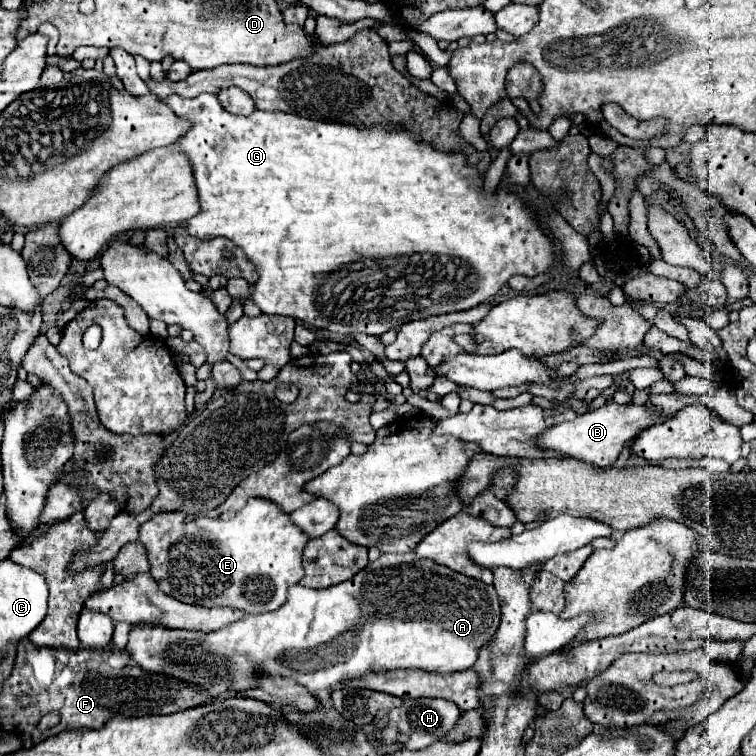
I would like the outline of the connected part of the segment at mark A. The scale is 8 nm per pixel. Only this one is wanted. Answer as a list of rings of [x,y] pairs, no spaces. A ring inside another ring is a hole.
[[[408,552],[382,554],[376,562],[368,562],[354,578],[332,588],[312,590],[296,584],[288,588],[288,598],[280,608],[264,614],[246,614],[246,618],[214,632],[174,632],[164,626],[132,626],[126,650],[142,670],[166,674],[190,686],[202,686],[210,698],[240,696],[256,688],[262,676],[292,678],[310,694],[318,694],[322,690],[342,690],[344,682],[362,678],[368,672],[428,670],[452,674],[470,670],[498,626],[500,598],[492,584],[452,572],[446,566]]]

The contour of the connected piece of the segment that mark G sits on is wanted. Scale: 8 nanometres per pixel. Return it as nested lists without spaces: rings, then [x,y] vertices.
[[[170,94],[166,98],[162,96],[156,98],[164,102],[168,108],[172,108],[178,114],[178,118],[190,122],[188,132],[182,138],[178,138],[176,144],[192,164],[200,212],[190,220],[186,220],[182,226],[190,236],[198,236],[204,240],[224,236],[244,250],[246,258],[254,264],[258,272],[258,280],[252,284],[250,300],[264,314],[292,316],[304,320],[310,326],[326,328],[336,334],[364,332],[380,336],[390,328],[398,330],[398,326],[410,320],[422,320],[434,314],[450,314],[480,304],[488,304],[494,300],[498,290],[508,282],[512,274],[518,272],[532,278],[542,274],[552,262],[552,242],[544,236],[532,212],[524,208],[522,200],[516,194],[506,192],[502,188],[498,188],[494,194],[484,194],[480,182],[482,178],[478,178],[478,172],[470,170],[470,166],[466,166],[466,162],[462,162],[458,154],[438,154],[438,150],[430,150],[430,146],[414,142],[410,134],[402,134],[400,130],[382,130],[382,126],[356,128],[334,122],[314,122],[288,112],[254,110],[250,116],[236,116],[220,106],[216,94],[200,94],[196,98],[182,98],[178,94]]]

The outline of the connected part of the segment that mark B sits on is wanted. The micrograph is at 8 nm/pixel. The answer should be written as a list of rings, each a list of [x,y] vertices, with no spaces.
[[[608,402],[608,404],[600,406],[598,410],[580,414],[572,422],[562,422],[562,424],[546,428],[542,434],[538,434],[534,438],[534,444],[540,450],[554,450],[554,452],[562,454],[564,458],[574,458],[574,460],[580,460],[580,462],[586,462],[586,464],[592,464],[598,468],[606,468],[606,466],[610,468],[616,462],[624,442],[634,438],[640,428],[648,428],[658,422],[662,422],[662,418],[658,418],[646,406],[634,406],[634,404],[620,406],[620,404]]]

